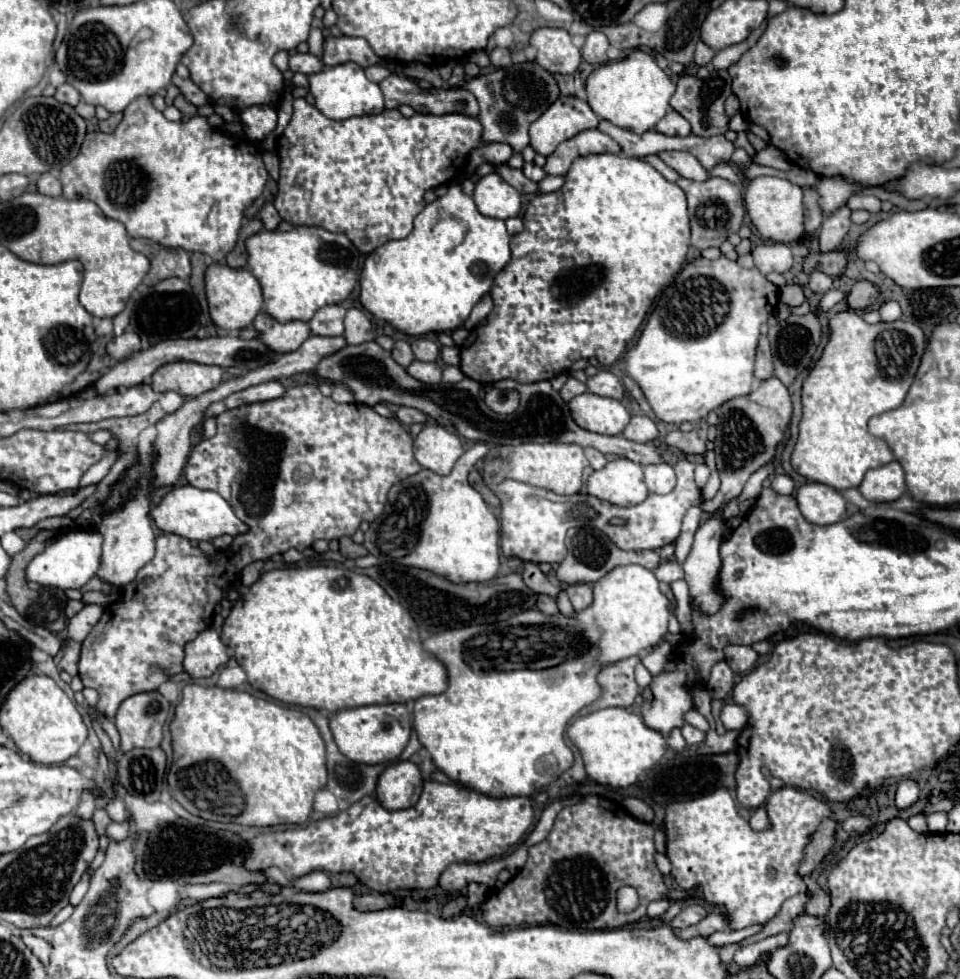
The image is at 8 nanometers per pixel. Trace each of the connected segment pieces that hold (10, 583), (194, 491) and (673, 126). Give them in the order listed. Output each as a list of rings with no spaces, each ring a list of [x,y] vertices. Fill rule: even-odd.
[[[39,531],[29,543],[27,543],[27,547],[19,553],[19,555],[15,555],[13,557],[13,561],[11,561],[11,567],[9,567],[9,573],[7,573],[7,593],[9,593],[9,597],[11,597],[11,603],[13,603],[13,607],[19,611],[19,615],[23,615],[27,621],[31,621],[31,623],[35,623],[35,625],[41,625],[41,627],[47,627],[49,631],[53,631],[53,633],[59,633],[59,631],[63,631],[65,629],[65,621],[67,621],[67,617],[65,617],[65,605],[67,605],[67,595],[61,591],[61,589],[31,589],[29,587],[29,583],[25,581],[25,569],[27,569],[27,565],[29,565],[29,561],[35,557],[35,555],[39,555],[47,545],[51,545],[51,541],[53,541],[53,537],[55,537],[55,533],[53,531]]]
[[[191,485],[175,487],[173,491],[169,491],[165,499],[157,507],[153,507],[151,515],[157,529],[161,529],[163,533],[181,535],[189,541],[213,541],[215,537],[225,533],[235,537],[247,531],[247,525],[243,525],[235,517],[231,505],[221,495],[217,495],[215,491],[199,491],[197,487],[191,487]]]
[[[669,111],[657,125],[655,129],[663,135],[677,135],[677,137],[687,137],[691,135],[691,125],[685,117],[681,117],[677,111]]]

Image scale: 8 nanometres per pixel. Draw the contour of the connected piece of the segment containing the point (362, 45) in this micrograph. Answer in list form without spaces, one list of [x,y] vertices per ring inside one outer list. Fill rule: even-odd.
[[[327,37],[323,45],[323,63],[327,67],[353,61],[361,67],[377,65],[381,59],[373,53],[363,37]]]

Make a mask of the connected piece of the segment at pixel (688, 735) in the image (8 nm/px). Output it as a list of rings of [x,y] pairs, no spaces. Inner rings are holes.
[[[687,723],[681,727],[681,731],[683,731],[683,737],[685,737],[687,745],[697,745],[697,743],[701,743],[705,739],[703,731],[699,731],[699,729],[695,729],[695,727],[687,725]]]

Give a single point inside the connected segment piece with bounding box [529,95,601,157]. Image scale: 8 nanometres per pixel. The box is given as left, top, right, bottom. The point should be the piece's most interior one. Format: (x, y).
(568, 116)

